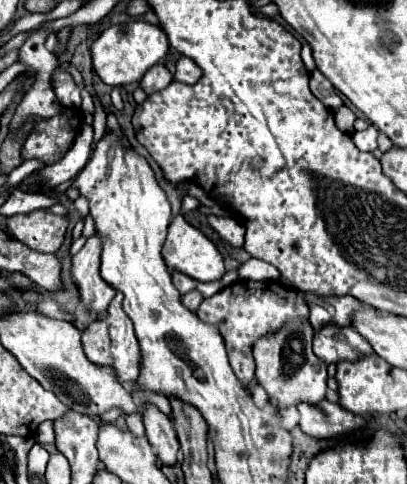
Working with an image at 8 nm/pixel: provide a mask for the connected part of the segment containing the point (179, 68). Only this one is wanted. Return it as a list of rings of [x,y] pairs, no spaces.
[[[180,57],[180,61],[176,63],[176,73],[174,73],[174,79],[176,81],[182,81],[186,85],[194,85],[198,83],[202,77],[202,69],[188,57]]]

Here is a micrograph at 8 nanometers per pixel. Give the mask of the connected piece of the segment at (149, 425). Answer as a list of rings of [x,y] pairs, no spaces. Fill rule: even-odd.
[[[144,403],[144,427],[150,445],[164,465],[174,465],[180,443],[170,419],[152,403]]]

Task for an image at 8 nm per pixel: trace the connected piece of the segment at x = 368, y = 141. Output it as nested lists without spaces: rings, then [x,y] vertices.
[[[368,127],[366,131],[356,131],[354,135],[352,135],[352,139],[354,139],[354,143],[356,143],[356,147],[360,149],[360,151],[374,151],[378,145],[376,145],[376,137],[378,137],[378,131],[376,131],[376,127]]]

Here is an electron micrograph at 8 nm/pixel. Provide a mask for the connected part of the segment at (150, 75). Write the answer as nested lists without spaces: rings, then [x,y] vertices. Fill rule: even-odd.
[[[156,63],[154,67],[150,67],[150,69],[144,73],[140,85],[142,85],[142,89],[146,91],[146,95],[152,95],[152,93],[164,89],[170,81],[172,81],[172,75],[170,75],[170,71],[164,67],[164,63]]]

